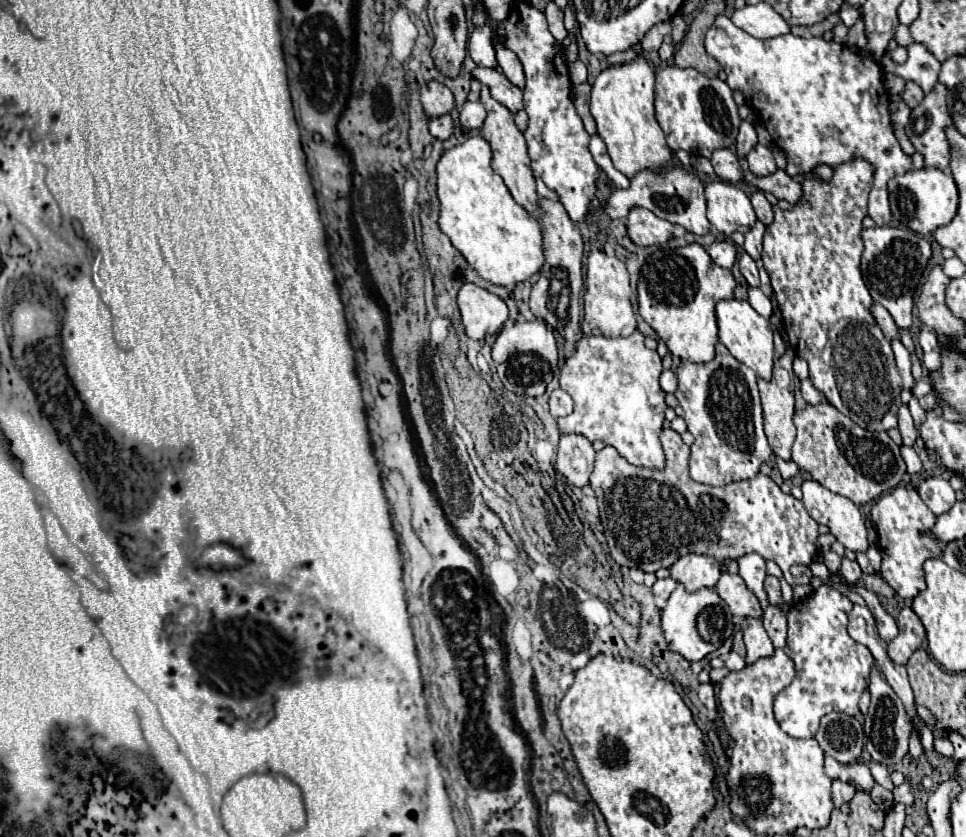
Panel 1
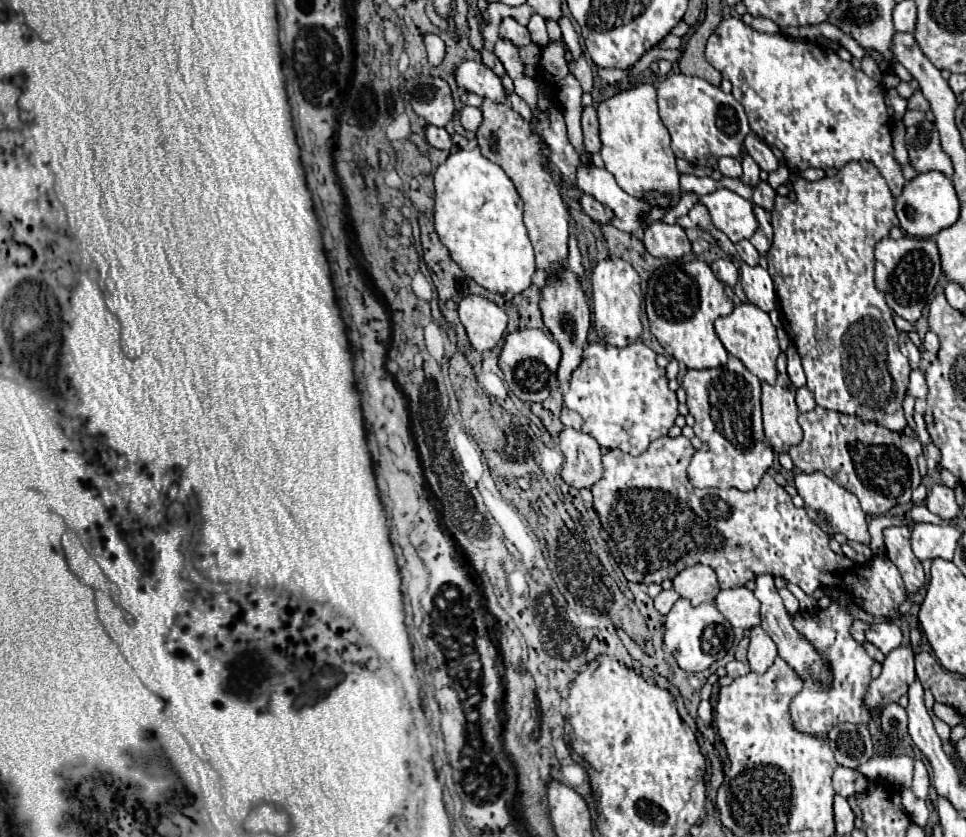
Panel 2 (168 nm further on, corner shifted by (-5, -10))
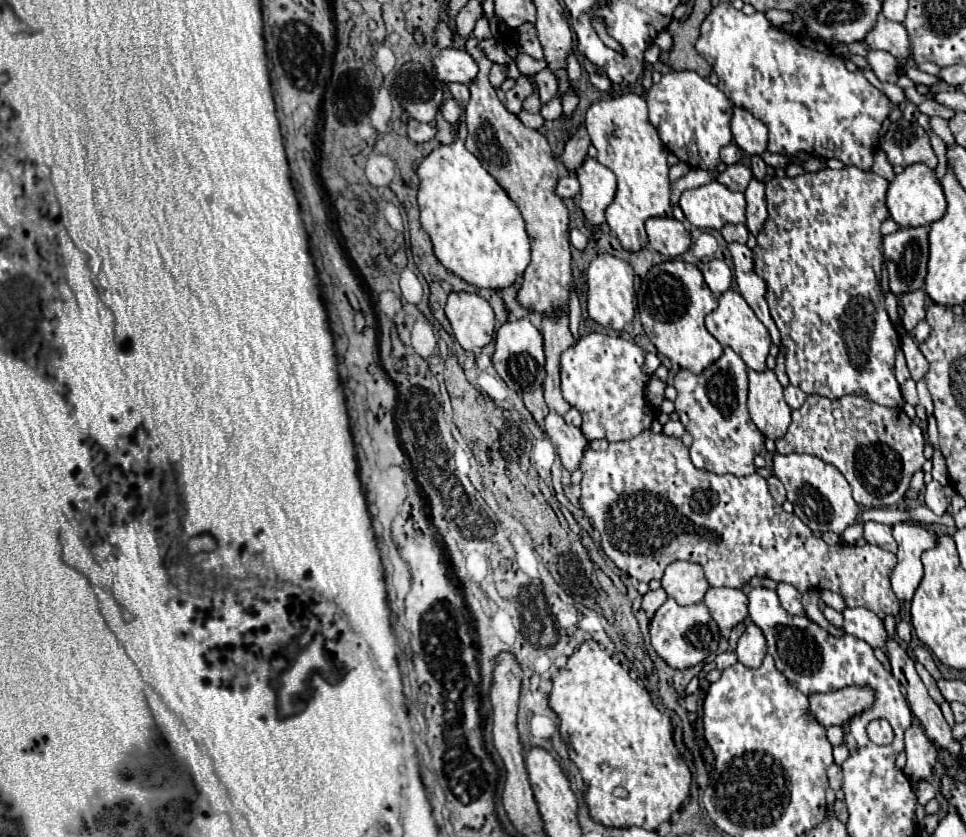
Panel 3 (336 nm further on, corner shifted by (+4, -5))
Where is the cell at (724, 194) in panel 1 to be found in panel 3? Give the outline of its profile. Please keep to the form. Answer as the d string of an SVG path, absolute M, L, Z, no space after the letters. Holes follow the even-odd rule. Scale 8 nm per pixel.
M719 181L683 191L679 205L689 223L699 229L721 229L725 225L745 223L745 197Z

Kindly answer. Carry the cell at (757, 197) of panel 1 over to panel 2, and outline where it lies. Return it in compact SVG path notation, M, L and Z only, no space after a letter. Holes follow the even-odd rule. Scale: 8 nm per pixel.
M758 182L758 186L754 188L752 202L766 208L766 210L772 210L774 208L774 196L776 196L776 190L768 182Z

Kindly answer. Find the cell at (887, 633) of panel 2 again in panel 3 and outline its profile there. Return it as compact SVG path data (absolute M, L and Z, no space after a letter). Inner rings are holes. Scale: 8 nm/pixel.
M847 607L843 611L843 617L845 617L845 623L843 623L845 633L867 641L871 647L885 649L887 631L883 621L877 615L873 615L869 609L863 609L863 607L857 607L857 609Z

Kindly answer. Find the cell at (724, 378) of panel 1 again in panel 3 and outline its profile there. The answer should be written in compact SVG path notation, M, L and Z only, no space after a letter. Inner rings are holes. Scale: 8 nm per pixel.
M727 347L723 355L699 375L687 369L681 369L675 375L675 411L679 413L683 427L693 435L689 453L691 463L697 469L715 475L731 473L737 477L747 477L757 471L753 459L763 449L765 437L749 417L747 385L747 365L731 347Z

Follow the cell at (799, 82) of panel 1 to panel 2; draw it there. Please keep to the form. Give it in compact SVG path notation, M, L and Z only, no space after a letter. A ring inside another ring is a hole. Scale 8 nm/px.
M724 18L712 32L706 44L706 60L732 82L732 96L744 106L752 132L762 140L776 146L792 170L806 168L842 168L848 162L872 162L888 182L892 196L898 196L906 184L902 168L892 154L890 116L884 104L884 86L862 70L854 70L836 52L822 48L814 42L792 40L784 34L766 34L750 28L742 18Z

